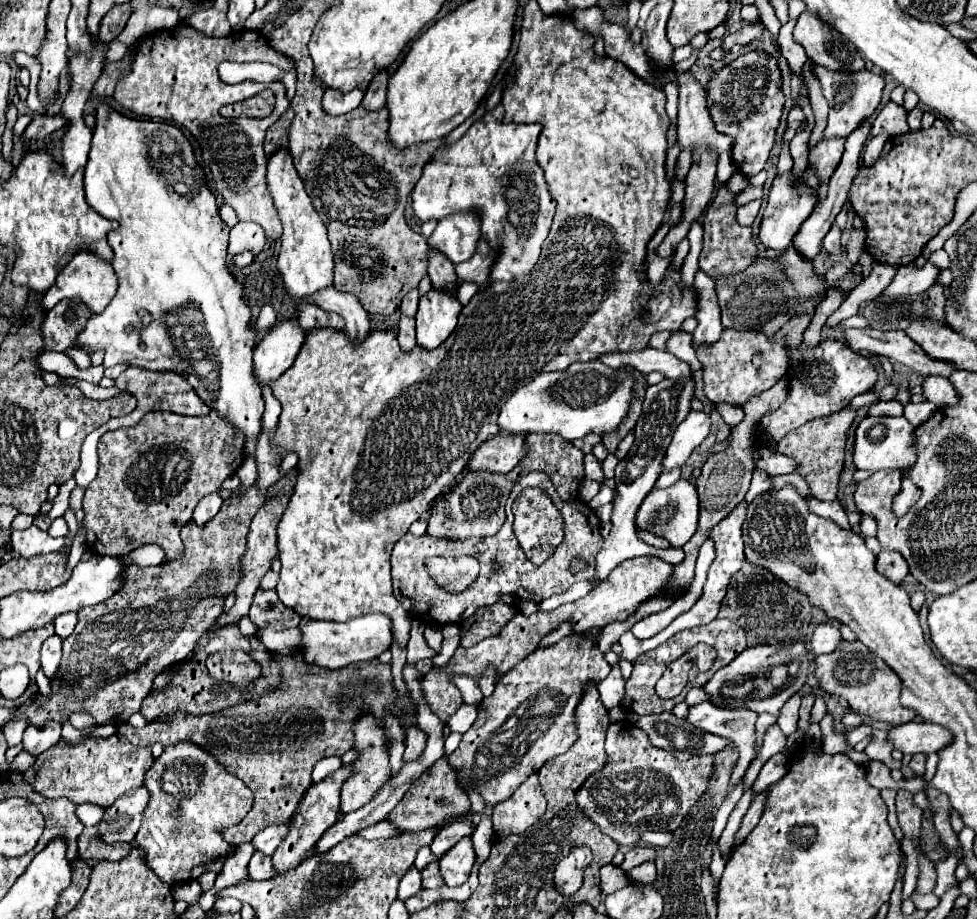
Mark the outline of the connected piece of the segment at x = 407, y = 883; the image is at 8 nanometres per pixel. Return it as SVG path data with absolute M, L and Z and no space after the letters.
M413 866L407 874L405 874L405 878L399 882L399 900L409 900L411 896L415 896L415 894L419 894L421 892L421 872Z

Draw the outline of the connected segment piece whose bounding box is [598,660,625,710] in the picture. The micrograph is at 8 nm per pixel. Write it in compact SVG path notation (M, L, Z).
M618 660L607 678L598 685L601 701L607 710L615 706L620 706L625 694L625 684L619 666L620 661Z

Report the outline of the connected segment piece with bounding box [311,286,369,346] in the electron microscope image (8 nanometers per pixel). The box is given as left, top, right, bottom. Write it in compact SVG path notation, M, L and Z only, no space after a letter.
M331 286L317 292L311 300L327 312L337 312L345 320L345 334L351 344L357 346L357 342L361 344L369 336L369 314L353 294L339 292Z

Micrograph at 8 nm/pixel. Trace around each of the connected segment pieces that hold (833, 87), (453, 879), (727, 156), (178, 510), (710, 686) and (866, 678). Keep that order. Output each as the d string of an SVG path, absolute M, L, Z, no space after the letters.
M813 66L813 74L821 82L823 96L829 102L829 118L827 118L827 128L825 128L825 138L847 138L859 124L861 120L869 118L879 102L881 102L881 92L883 92L883 76L877 76L869 70L865 74L833 74L821 66Z
M465 836L449 850L449 854L445 854L439 860L445 884L447 886L461 886L463 882L467 882L473 864L475 864L473 842L471 842L471 836Z
M730 150L725 151L719 155L717 162L716 179L718 182L724 184L730 178L731 174L735 172L735 166L731 158Z
M215 410L201 418L179 416L173 412L149 412L133 428L103 434L97 446L97 454L97 478L87 486L83 496L83 528L87 532L87 550L101 556L113 556L127 554L145 544L157 544L165 550L167 562L181 558L183 542L179 538L179 530L185 522L191 520L197 502L209 492L217 492L221 482L235 474L243 462L241 438L233 438L233 434L229 434L229 426L217 418Z
M803 642L787 646L785 650L775 646L745 648L731 664L717 670L715 676L703 686L703 690L709 694L709 702L715 706L731 710L745 708L757 714L769 712L779 716L783 704L805 684L813 658L815 656L805 648Z
M841 640L839 646L829 652L821 654L815 658L815 678L819 682L819 688L831 696L843 698L849 702L851 710L877 720L877 722L887 722L887 724L905 724L915 718L915 712L909 708L903 708L899 704L899 678L877 658L869 648L865 648L859 640L849 642Z

